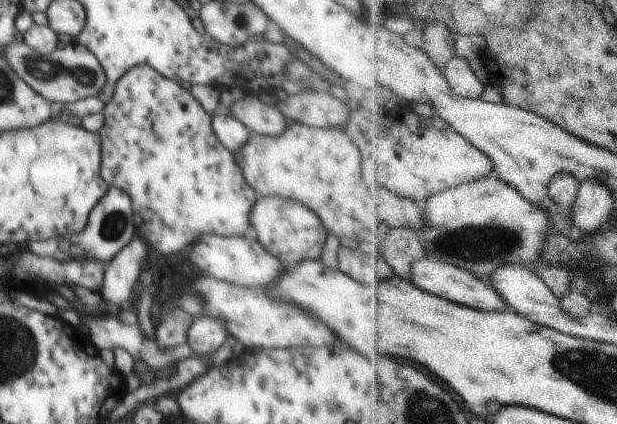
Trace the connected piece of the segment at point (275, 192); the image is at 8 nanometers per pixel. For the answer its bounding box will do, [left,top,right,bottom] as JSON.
[233,121,427,247]

